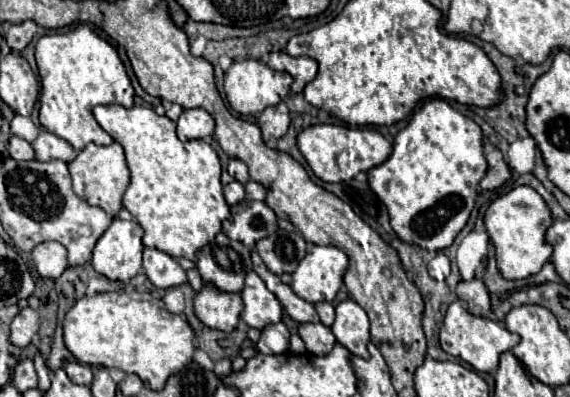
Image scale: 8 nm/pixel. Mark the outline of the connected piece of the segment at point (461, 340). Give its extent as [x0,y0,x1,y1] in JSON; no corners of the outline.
[439,301,519,373]

